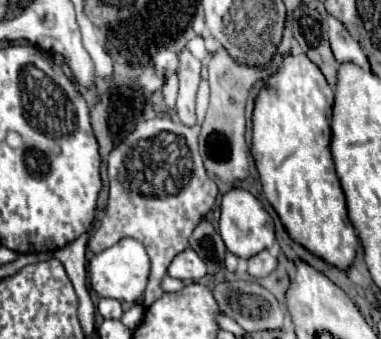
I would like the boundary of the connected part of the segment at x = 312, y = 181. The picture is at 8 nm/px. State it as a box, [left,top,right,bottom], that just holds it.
[252,55,358,269]

